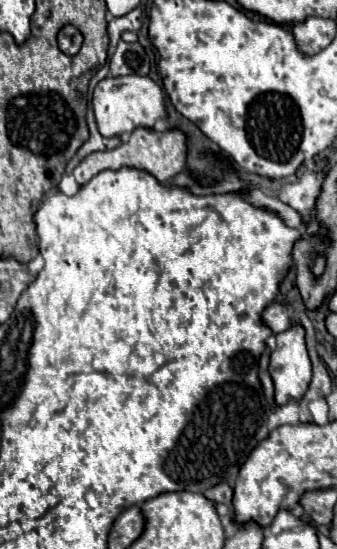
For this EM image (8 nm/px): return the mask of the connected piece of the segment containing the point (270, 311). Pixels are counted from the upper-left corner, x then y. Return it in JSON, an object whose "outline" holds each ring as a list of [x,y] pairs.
{"outline":[[[270,304],[264,312],[262,312],[262,322],[274,332],[284,332],[290,324],[290,314],[288,314],[288,308],[284,304]]]}

